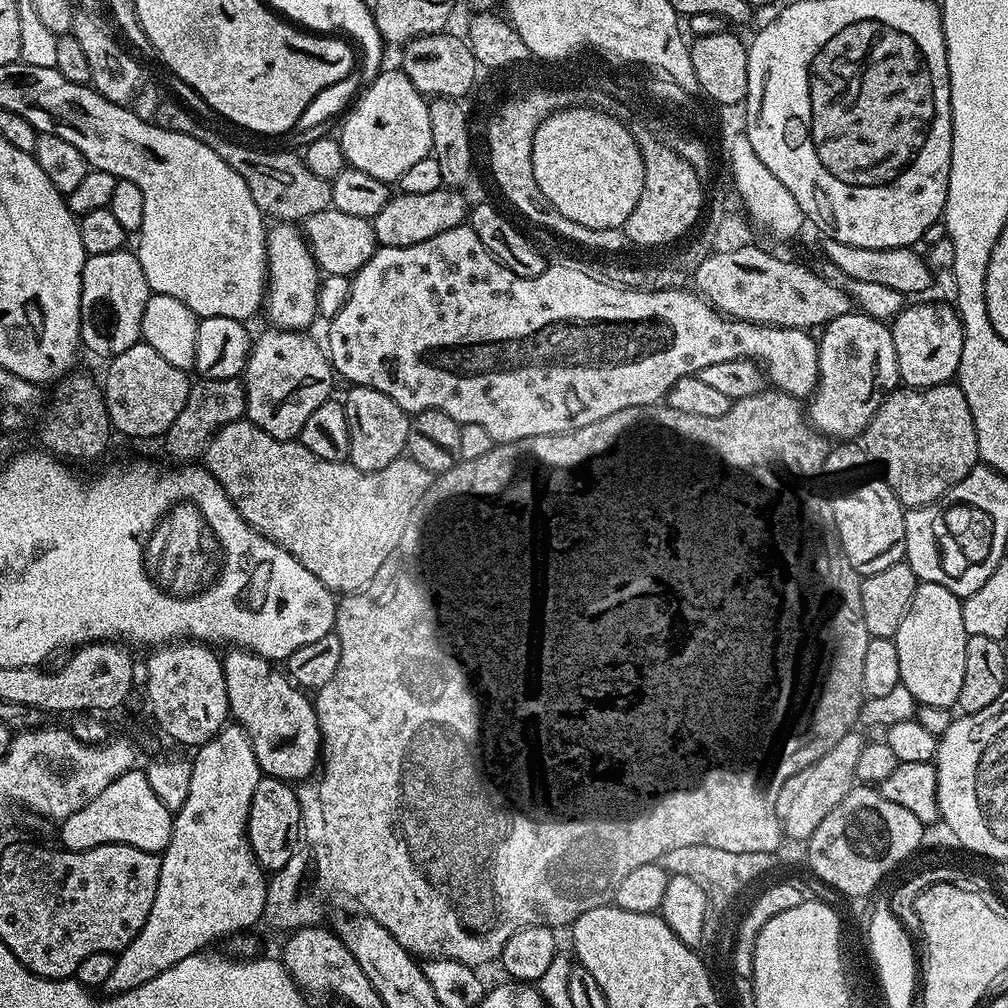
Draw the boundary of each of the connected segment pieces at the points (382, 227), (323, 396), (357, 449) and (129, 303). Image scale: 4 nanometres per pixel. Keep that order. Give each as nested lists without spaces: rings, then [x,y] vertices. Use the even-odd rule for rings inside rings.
[[[445,186],[431,194],[400,192],[393,195],[386,202],[386,206],[382,206],[382,210],[378,210],[376,217],[371,220],[377,245],[381,248],[414,246],[418,242],[434,238],[434,234],[442,234],[442,230],[454,230],[470,216],[470,200],[462,193],[464,192],[455,187]]]
[[[267,330],[257,335],[242,373],[245,413],[254,426],[279,440],[295,440],[306,418],[333,395],[334,369],[326,355],[304,332]]]
[[[361,384],[349,387],[349,392],[342,396],[346,410],[346,430],[350,430],[350,450],[348,460],[358,470],[373,472],[382,470],[382,466],[390,466],[390,462],[401,459],[405,455],[404,447],[410,437],[409,413],[394,402],[382,390],[374,390]]]
[[[127,247],[110,250],[110,254],[94,254],[88,256],[82,270],[82,294],[80,295],[80,343],[89,348],[96,356],[111,358],[122,354],[122,350],[130,350],[130,346],[141,343],[142,314],[146,310],[146,302],[150,289],[146,282],[146,274],[142,274],[142,262],[135,251],[128,252]]]

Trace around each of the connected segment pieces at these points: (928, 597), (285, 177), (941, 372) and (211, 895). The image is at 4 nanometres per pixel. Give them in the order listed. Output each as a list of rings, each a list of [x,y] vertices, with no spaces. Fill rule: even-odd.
[[[917,583],[914,598],[910,602],[910,610],[906,610],[906,618],[902,618],[902,626],[898,626],[895,634],[898,650],[898,670],[900,682],[910,690],[917,705],[942,707],[951,709],[955,705],[958,693],[962,690],[962,678],[966,674],[966,642],[968,631],[962,622],[962,600],[954,595],[946,586]]]
[[[161,99],[156,105],[154,123],[162,130],[174,130],[178,134],[190,134],[198,142],[206,142],[226,166],[230,166],[250,186],[250,194],[265,217],[276,222],[303,222],[310,214],[326,210],[332,202],[332,185],[329,181],[318,178],[295,151],[259,152],[256,148],[247,148],[244,144],[231,144],[223,140],[216,132],[203,128],[186,109],[172,100]],[[273,216],[273,217],[272,217]]]
[[[912,304],[892,317],[894,354],[898,354],[900,384],[905,388],[929,388],[957,379],[962,358],[962,322],[955,307],[948,304]]]
[[[229,722],[217,736],[210,738],[210,742],[199,745],[195,752],[196,757],[190,760],[186,802],[182,802],[182,810],[173,815],[170,842],[160,856],[160,877],[156,883],[154,906],[150,906],[150,914],[130,946],[123,948],[116,956],[114,970],[110,978],[106,978],[102,989],[104,996],[138,990],[142,982],[150,982],[150,978],[158,978],[162,970],[178,966],[182,958],[203,953],[207,944],[223,936],[231,938],[252,930],[259,920],[265,919],[268,880],[264,868],[252,853],[247,830],[251,799],[262,777],[258,758],[254,758],[254,750],[250,746],[250,738],[239,724]]]

